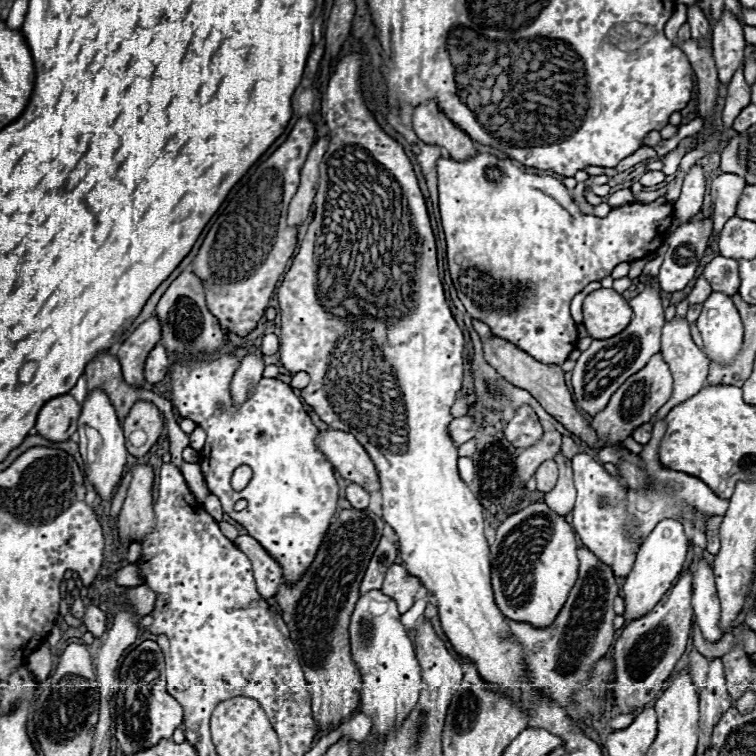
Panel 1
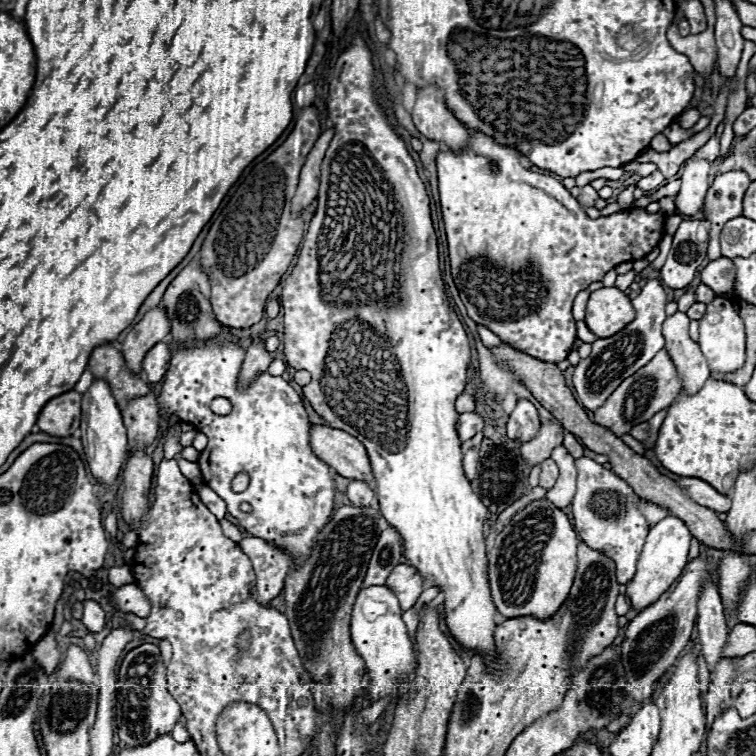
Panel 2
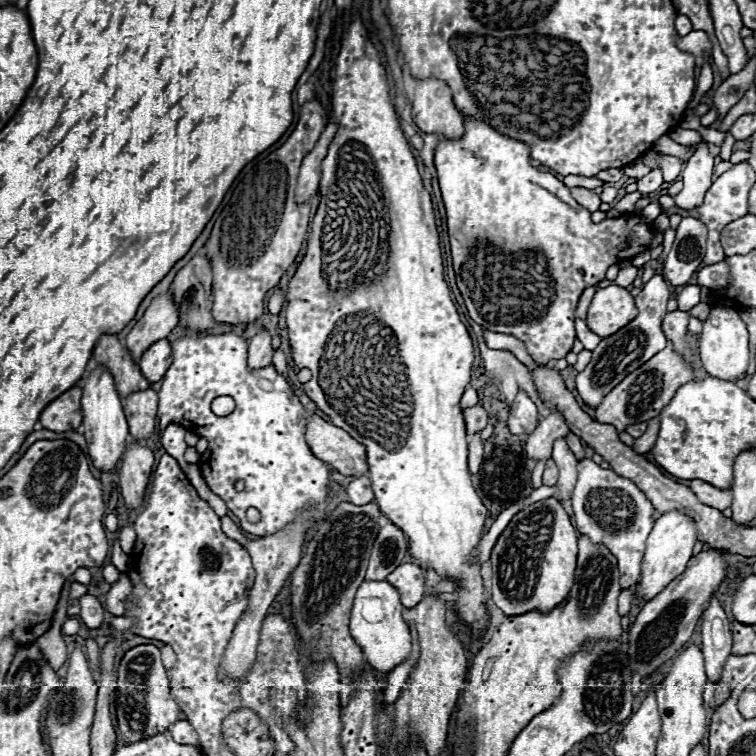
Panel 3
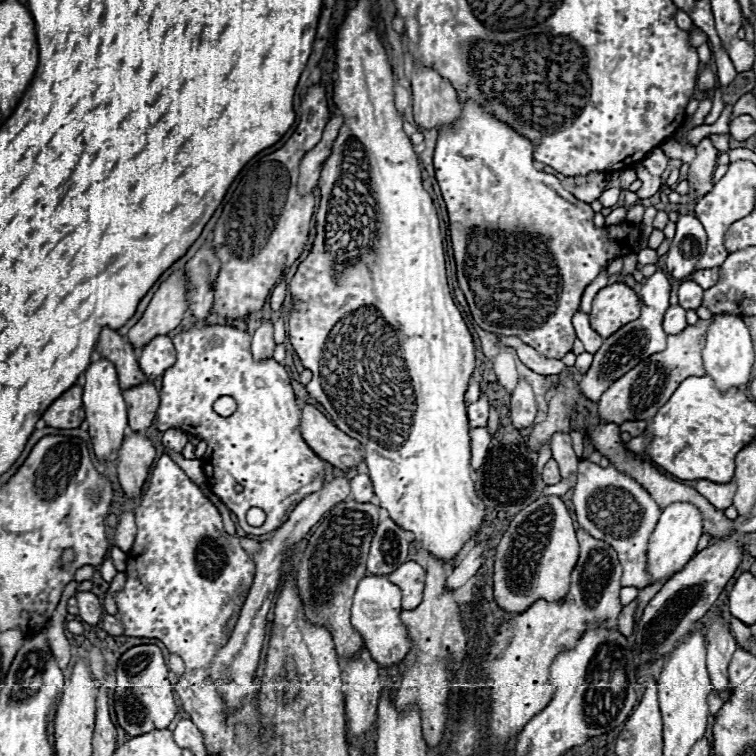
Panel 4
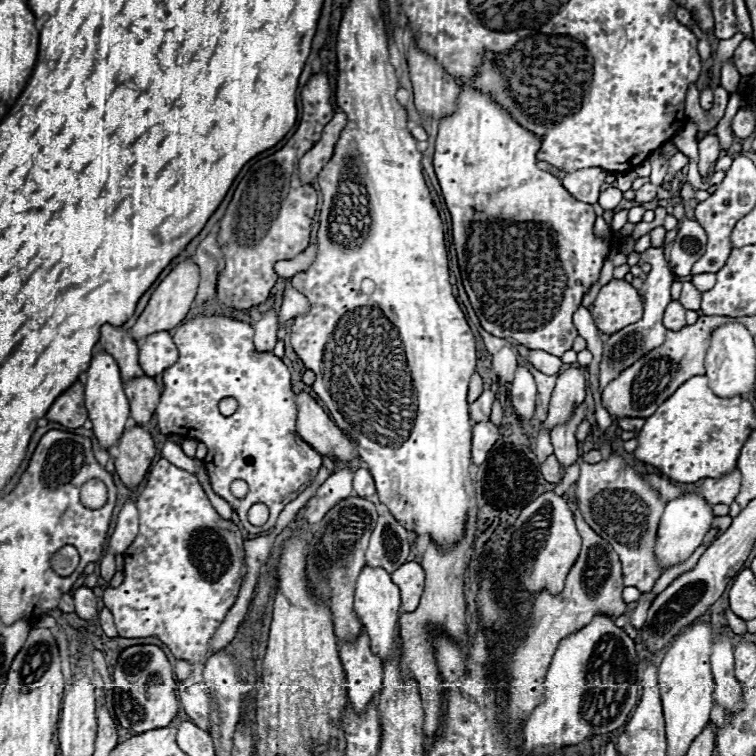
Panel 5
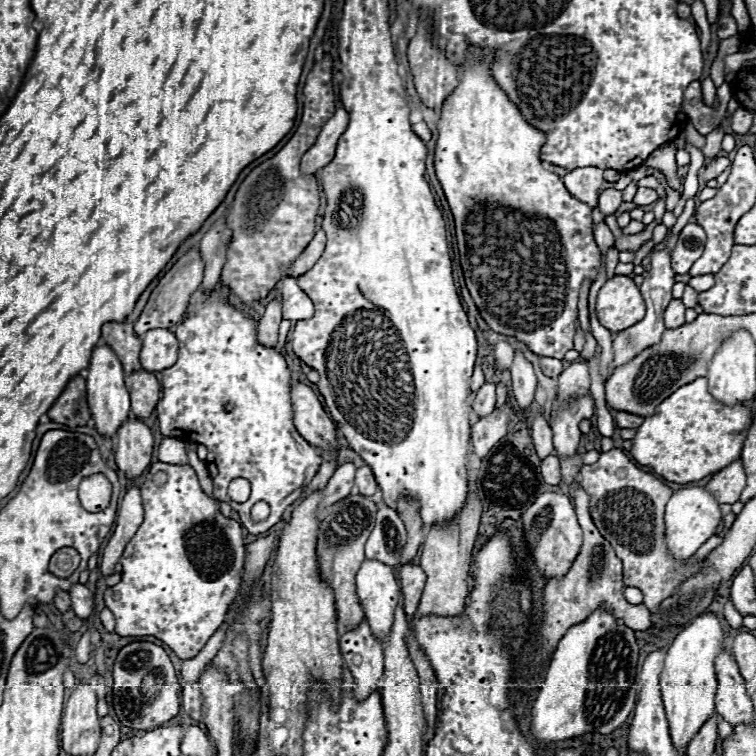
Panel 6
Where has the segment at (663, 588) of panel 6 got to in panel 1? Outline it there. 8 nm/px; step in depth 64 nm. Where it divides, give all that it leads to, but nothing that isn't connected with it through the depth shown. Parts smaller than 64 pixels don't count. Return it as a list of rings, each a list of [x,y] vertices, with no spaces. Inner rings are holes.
[[[576,454],[572,458],[572,472],[574,472],[574,486],[578,490],[576,506],[572,510],[574,516],[574,530],[582,544],[602,562],[612,566],[616,576],[628,576],[636,558],[638,544],[632,544],[626,536],[626,524],[632,520],[624,508],[624,486],[612,478],[602,464],[598,464],[588,454]]]

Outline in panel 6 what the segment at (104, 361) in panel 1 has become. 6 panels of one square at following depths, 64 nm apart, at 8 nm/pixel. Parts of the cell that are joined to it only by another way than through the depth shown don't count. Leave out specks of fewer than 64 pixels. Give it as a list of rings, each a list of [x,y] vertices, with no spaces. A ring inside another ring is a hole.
[[[106,322],[102,326],[102,340],[104,344],[108,344],[118,360],[122,362],[122,368],[124,368],[124,374],[130,374],[130,370],[140,370],[140,360],[138,360],[138,354],[140,354],[140,348],[142,348],[142,342],[140,338],[134,334],[132,330],[132,324],[128,322]]]

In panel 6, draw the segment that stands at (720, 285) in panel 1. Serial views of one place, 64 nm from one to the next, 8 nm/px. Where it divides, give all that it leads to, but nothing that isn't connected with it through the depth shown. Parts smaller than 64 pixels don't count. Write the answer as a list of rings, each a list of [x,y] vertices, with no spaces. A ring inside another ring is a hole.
[[[712,274],[694,276],[688,284],[690,284],[694,290],[698,290],[698,292],[706,292],[706,290],[710,290],[710,286],[714,286],[714,276],[712,276]]]

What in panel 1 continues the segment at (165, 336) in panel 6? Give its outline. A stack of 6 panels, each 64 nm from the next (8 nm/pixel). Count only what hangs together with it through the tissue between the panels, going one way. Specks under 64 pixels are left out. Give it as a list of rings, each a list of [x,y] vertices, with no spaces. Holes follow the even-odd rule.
[[[158,344],[158,346],[148,354],[148,358],[146,358],[146,368],[144,368],[146,382],[150,382],[150,384],[160,382],[160,380],[168,374],[168,368],[170,368],[168,354],[166,354],[164,346]]]

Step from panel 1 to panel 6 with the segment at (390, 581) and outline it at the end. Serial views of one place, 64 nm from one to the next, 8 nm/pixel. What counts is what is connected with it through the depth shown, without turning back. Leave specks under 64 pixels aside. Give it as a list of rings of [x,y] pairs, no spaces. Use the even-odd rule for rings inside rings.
[[[404,564],[398,570],[398,578],[400,578],[402,594],[404,594],[404,612],[412,616],[420,604],[420,596],[426,584],[426,574],[416,564]]]

